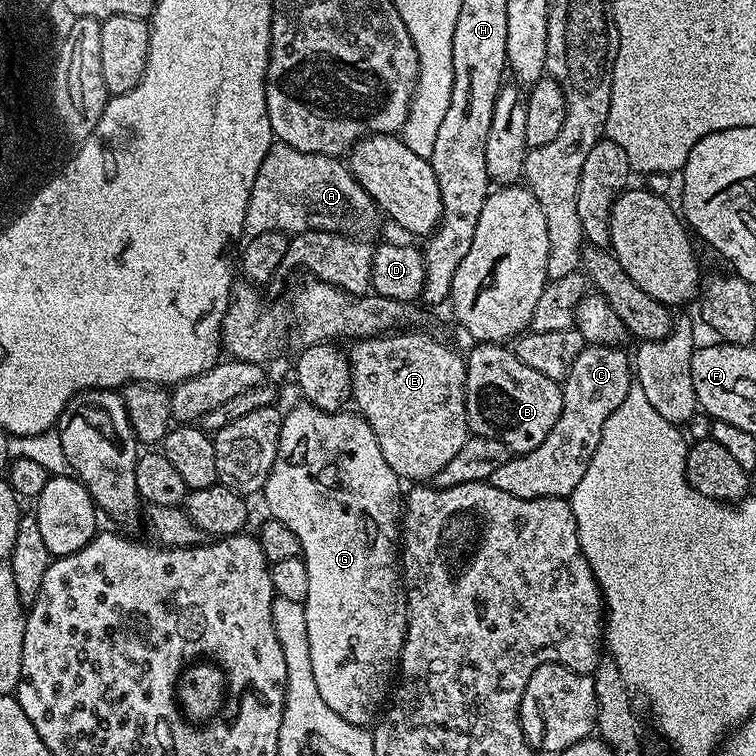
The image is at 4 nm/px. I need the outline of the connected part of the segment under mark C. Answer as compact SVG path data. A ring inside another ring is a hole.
M589 344L585 346L574 366L570 366L568 376L562 381L564 390L564 409L554 422L554 430L546 434L546 442L529 452L513 455L507 462L500 464L498 470L490 477L490 482L514 498L554 498L555 496L571 497L572 492L582 482L594 450L602 438L606 418L622 406L622 398L632 389L634 368L625 349L610 344Z

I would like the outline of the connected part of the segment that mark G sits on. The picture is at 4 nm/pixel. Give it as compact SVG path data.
M300 402L297 408L286 412L284 424L280 427L280 445L276 458L272 473L264 483L262 499L268 503L267 515L271 519L282 522L282 526L290 526L290 530L298 534L306 574L310 574L310 594L306 594L303 605L306 610L306 638L310 638L310 670L314 670L314 682L318 685L318 694L322 694L322 702L326 702L326 706L330 706L330 710L334 710L334 714L338 714L346 722L361 726L371 725L377 719L385 703L386 693L393 683L400 651L404 645L404 635L408 629L408 603L402 587L402 572L398 567L398 537L402 532L401 477L396 476L394 470L390 470L390 466L386 466L386 458L382 458L378 438L374 438L374 430L370 430L363 416L352 410L324 412L307 402Z

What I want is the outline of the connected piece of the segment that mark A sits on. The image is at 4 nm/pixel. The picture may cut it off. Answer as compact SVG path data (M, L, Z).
M276 142L264 155L258 178L250 190L244 236L263 232L339 232L341 236L368 238L379 226L382 213L370 194L337 157L306 154Z

